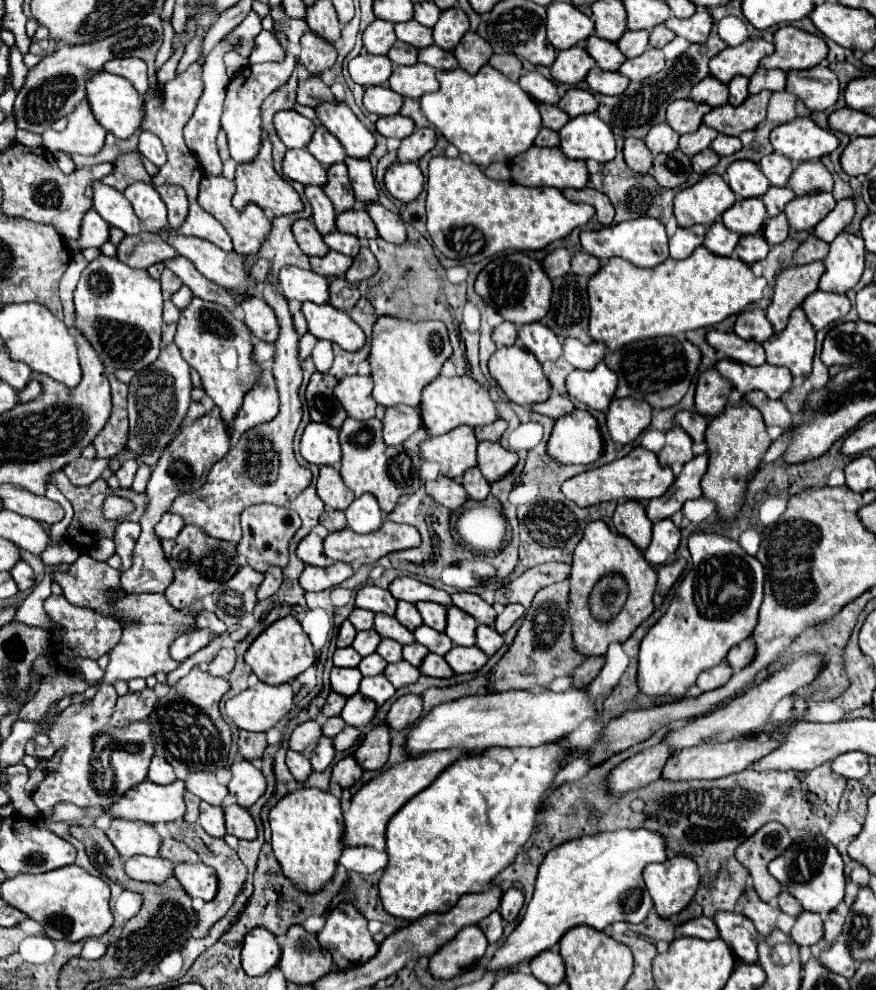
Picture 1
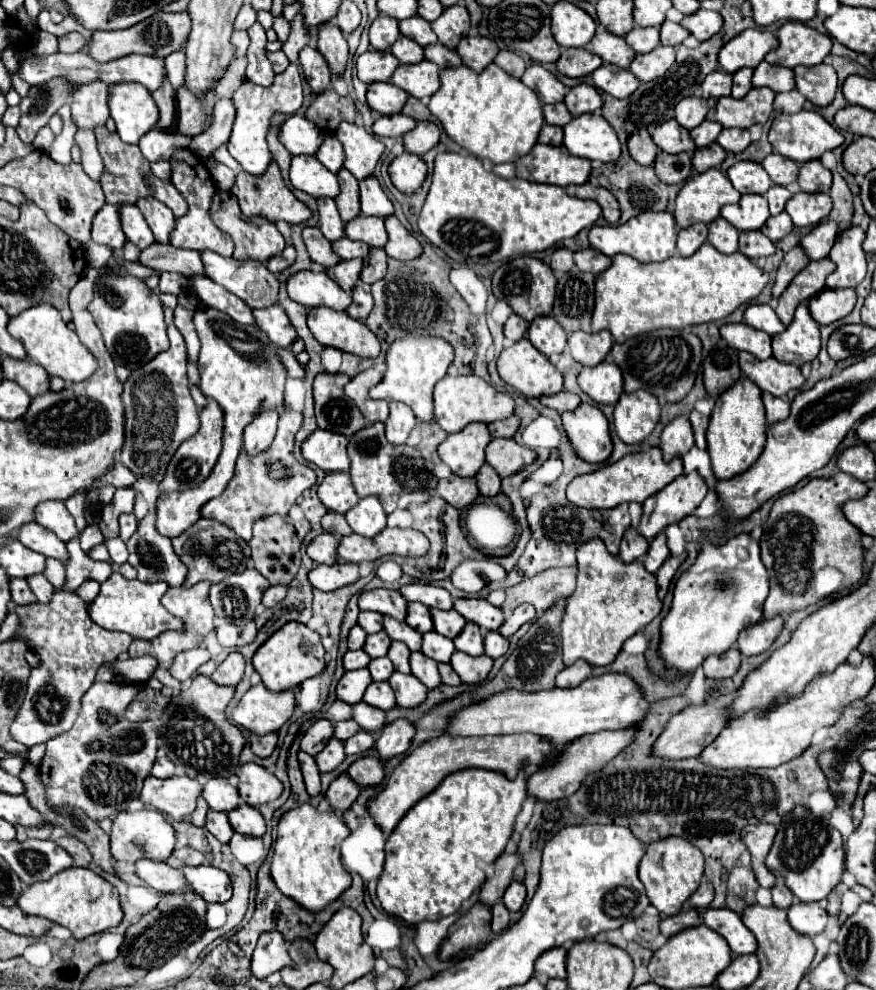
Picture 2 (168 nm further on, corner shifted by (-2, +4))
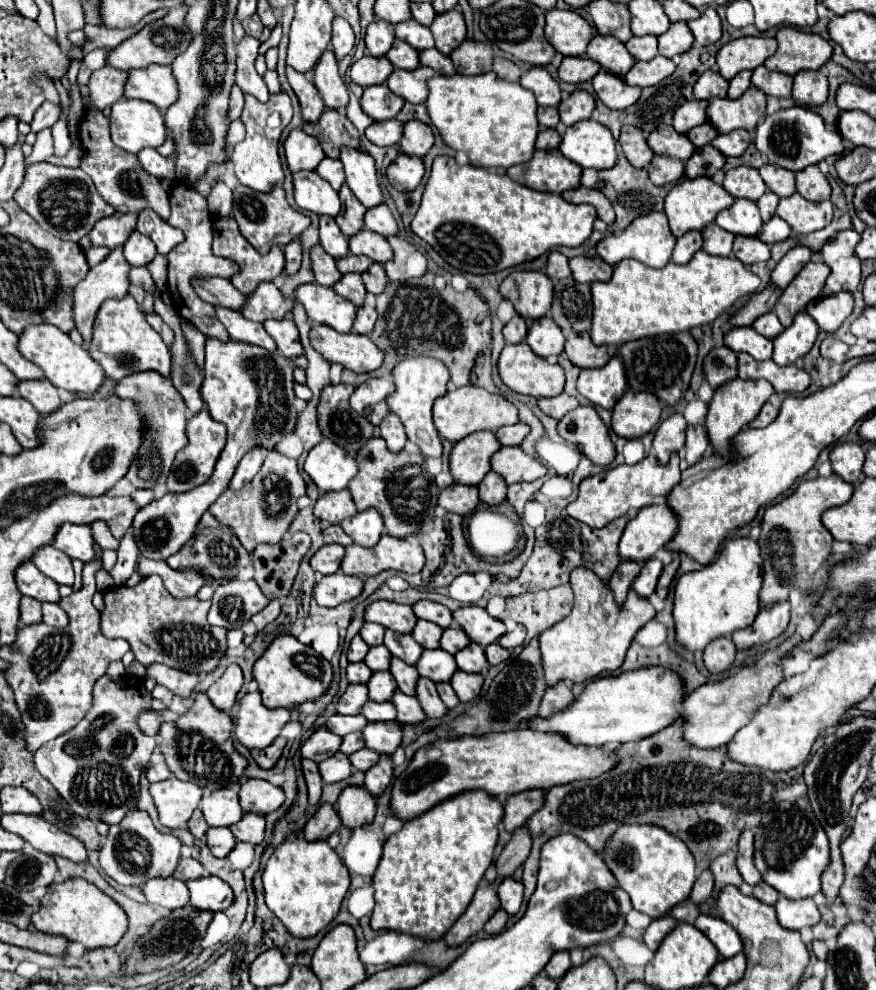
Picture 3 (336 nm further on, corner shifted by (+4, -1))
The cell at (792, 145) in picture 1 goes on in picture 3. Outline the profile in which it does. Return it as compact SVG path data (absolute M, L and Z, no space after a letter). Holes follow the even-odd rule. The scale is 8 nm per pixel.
M790 107L780 109L774 115L768 115L758 127L756 127L756 147L760 153L768 157L770 163L780 165L790 171L802 171L808 165L816 165L818 161L840 155L844 151L842 137L836 131L828 131L824 125L824 119L818 113L812 113L804 107Z

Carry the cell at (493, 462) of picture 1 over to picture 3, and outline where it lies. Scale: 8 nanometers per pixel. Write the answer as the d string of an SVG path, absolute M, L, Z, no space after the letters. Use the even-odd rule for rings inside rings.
M500 447L492 455L492 471L504 477L508 485L522 483L522 481L534 481L548 473L546 465L542 465L532 455L526 455L520 447Z

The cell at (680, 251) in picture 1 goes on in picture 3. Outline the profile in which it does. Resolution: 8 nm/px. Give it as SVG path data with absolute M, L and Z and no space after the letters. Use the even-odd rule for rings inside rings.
M688 231L676 239L672 261L678 265L684 265L694 257L694 253L698 249L702 249L702 233L700 231Z

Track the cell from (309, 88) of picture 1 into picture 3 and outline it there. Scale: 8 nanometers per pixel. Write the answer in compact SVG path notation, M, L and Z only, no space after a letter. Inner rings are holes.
M326 109L320 115L320 121L316 125L308 125L308 121L302 127L308 135L316 137L324 149L324 153L332 159L338 159L340 147L358 147L358 131L352 125L352 121L342 115L338 109Z

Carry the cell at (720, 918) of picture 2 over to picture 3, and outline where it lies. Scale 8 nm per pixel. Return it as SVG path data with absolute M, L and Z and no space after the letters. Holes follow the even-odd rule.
M700 913L694 925L716 945L716 949L720 951L720 955L722 955L724 959L734 957L736 953L742 953L742 949L744 949L742 937L740 937L738 931L736 931L732 925L728 925L724 919Z

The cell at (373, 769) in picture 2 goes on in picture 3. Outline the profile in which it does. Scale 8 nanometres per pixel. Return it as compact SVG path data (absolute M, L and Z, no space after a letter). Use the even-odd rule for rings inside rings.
M348 785L336 803L336 809L340 813L342 823L348 829L356 829L360 825L372 823L374 813L376 813L376 801L372 793L368 793L366 787L362 785Z

